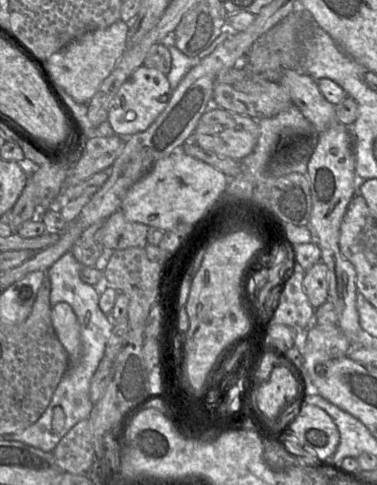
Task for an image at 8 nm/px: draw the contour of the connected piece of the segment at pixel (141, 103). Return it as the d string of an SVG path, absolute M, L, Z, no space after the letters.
M140 66L133 71L129 78L120 86L113 98L108 112L107 121L115 134L123 141L133 134L143 132L157 119L166 108L172 89L167 75L156 68Z

